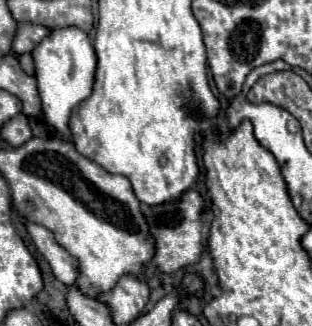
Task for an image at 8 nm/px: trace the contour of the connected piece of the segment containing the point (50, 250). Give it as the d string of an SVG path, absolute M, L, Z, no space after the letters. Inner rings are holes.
M24 221L26 223L26 229L32 237L32 241L36 243L38 251L44 255L44 259L50 263L52 267L52 273L56 275L56 279L60 279L66 287L74 287L76 285L76 277L80 271L80 265L78 265L78 259L72 257L56 239L54 235L46 229L46 227L40 227L40 225L34 225L30 221Z

